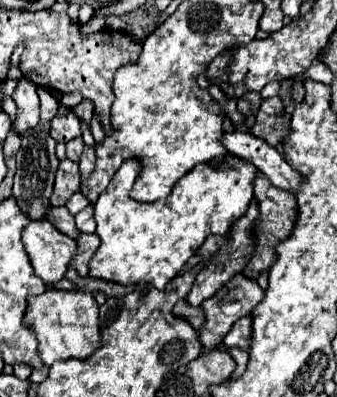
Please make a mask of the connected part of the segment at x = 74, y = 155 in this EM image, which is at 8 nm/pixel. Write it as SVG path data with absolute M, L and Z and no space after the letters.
M73 139L71 143L67 143L67 157L73 163L79 163L81 153L83 153L83 139Z

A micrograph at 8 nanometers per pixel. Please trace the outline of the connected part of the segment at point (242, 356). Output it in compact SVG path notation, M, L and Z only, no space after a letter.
M237 347L235 349L227 349L231 355L233 355L233 359L237 361L237 369L235 369L235 373L231 375L231 381L235 381L235 379L239 379L243 373L245 373L245 369L247 369L247 363L249 363L249 353L247 351L237 351Z

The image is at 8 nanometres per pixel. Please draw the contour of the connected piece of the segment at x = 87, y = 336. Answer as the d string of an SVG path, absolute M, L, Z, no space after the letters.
M47 289L41 295L31 295L25 311L25 323L35 329L39 341L39 355L45 365L63 359L87 359L101 347L99 305L91 293Z

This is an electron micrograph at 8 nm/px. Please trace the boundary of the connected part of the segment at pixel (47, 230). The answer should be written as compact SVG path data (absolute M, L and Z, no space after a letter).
M47 219L31 221L23 231L23 243L29 253L35 273L53 285L61 281L77 255L77 243L69 235L61 233Z

